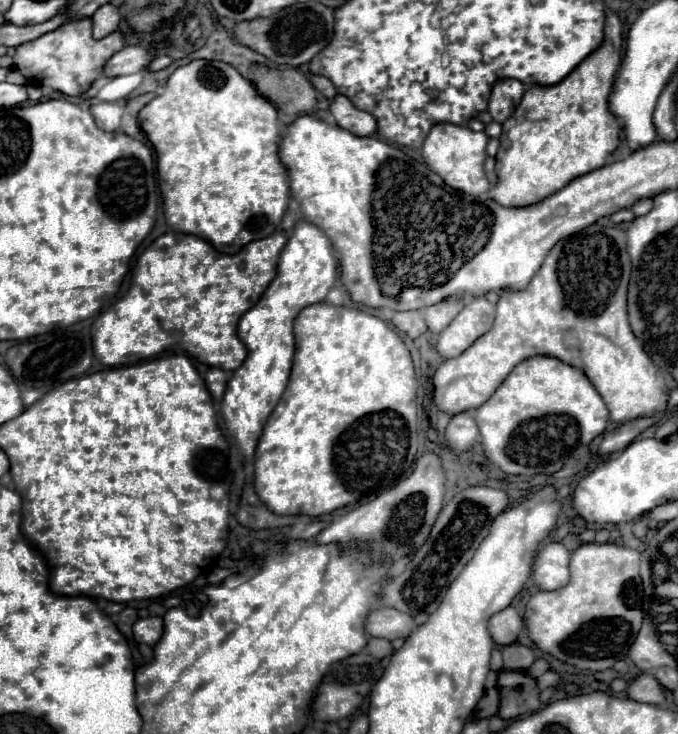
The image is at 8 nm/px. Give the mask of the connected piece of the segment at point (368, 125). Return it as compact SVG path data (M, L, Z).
M338 94L330 102L330 112L336 118L336 124L348 130L354 136L370 136L376 132L376 120L372 114L358 110L346 96Z

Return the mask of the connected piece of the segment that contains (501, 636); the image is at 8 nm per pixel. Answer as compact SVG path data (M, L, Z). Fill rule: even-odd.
M508 606L488 620L488 632L496 646L506 646L516 642L516 636L520 634L522 624L524 624L522 616L516 612L516 608Z

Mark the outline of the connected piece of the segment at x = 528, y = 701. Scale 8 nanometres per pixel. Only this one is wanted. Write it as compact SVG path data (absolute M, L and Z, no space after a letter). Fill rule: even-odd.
M502 670L498 678L498 692L500 692L500 710L502 718L520 716L528 712L536 712L540 708L536 680L530 678L526 672L510 672Z

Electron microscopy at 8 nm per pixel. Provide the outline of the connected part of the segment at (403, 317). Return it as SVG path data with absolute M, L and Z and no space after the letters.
M416 310L416 312L398 312L398 314L394 314L392 324L412 340L426 332L426 322L424 322L424 316L422 316L420 310Z

